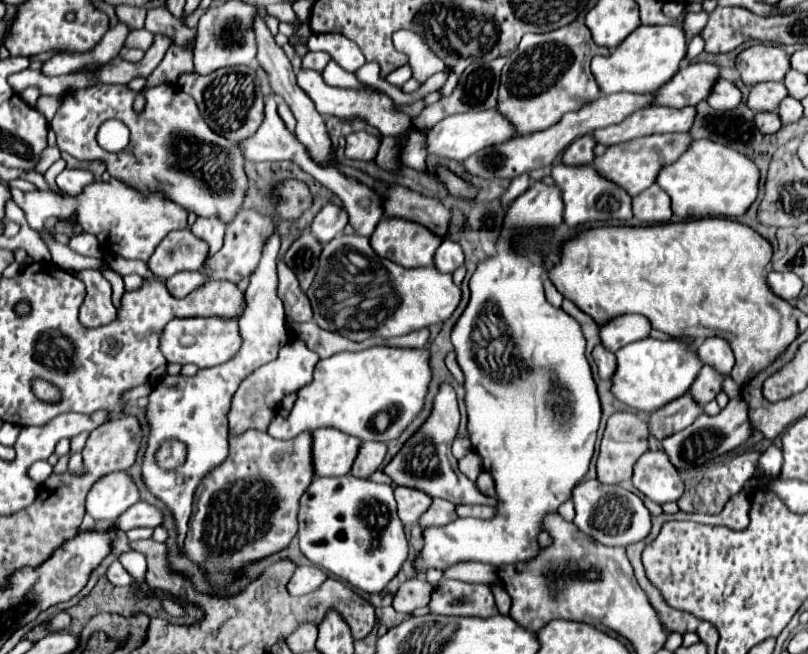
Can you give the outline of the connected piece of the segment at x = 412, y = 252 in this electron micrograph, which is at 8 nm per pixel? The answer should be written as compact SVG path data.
M382 218L370 236L374 252L400 266L432 266L434 252L442 242L426 226L404 218Z

